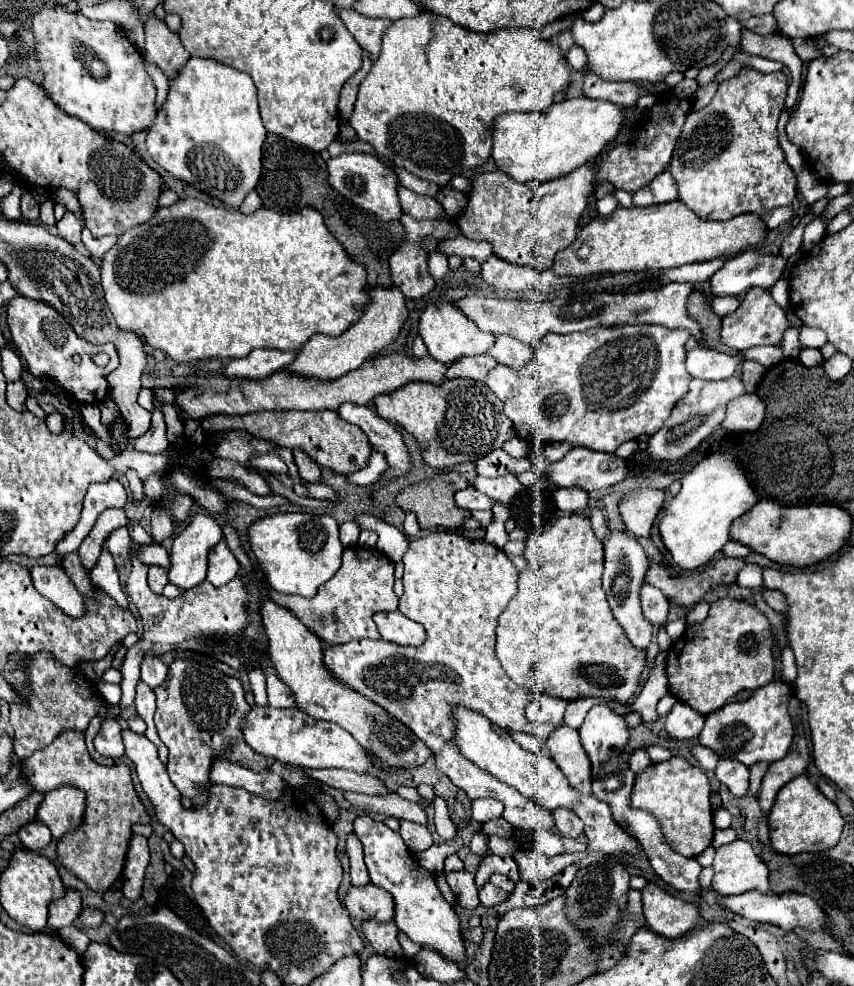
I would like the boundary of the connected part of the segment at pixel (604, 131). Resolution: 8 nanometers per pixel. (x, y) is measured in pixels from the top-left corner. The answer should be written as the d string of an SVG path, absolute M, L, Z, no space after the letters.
M577 97L577 99L563 99L559 103L549 105L545 111L535 113L503 113L493 123L493 161L505 173L509 173L515 181L553 181L557 177L565 177L573 169L593 163L597 155L613 143L623 127L625 109L613 105L611 101Z

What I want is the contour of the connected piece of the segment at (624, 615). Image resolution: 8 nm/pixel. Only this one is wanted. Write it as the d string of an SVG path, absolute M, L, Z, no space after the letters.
M609 529L609 541L603 541L603 551L605 551L605 571L603 571L603 589L607 593L607 601L611 605L611 611L615 619L621 623L625 629L627 637L631 639L633 645L639 649L645 649L651 641L653 627L643 619L641 613L641 585L643 585L643 575L647 571L647 555L639 541L635 537L629 537L621 529Z

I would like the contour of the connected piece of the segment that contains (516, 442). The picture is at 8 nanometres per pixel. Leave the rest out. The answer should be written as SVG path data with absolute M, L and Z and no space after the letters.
M513 439L513 441L507 441L507 443L503 445L503 451L509 453L509 455L513 455L513 457L517 457L517 459L525 459L525 457L529 457L531 447L530 444L527 443L527 441L523 441L523 439Z

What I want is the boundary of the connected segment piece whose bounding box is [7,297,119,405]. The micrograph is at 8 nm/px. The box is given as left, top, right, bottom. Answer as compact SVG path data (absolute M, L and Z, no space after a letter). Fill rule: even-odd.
M15 297L7 305L7 325L13 335L13 343L21 351L23 359L27 361L29 371L35 377L51 377L55 379L69 395L73 395L81 403L97 405L107 395L107 375L117 369L119 359L111 345L95 347L87 341L79 341L79 335L73 331L73 327L65 321L61 313L57 313L51 305L43 301L33 301L27 297ZM105 351L109 355L107 367L97 367L93 363L93 355ZM73 355L81 357L81 363L75 365L71 361Z

